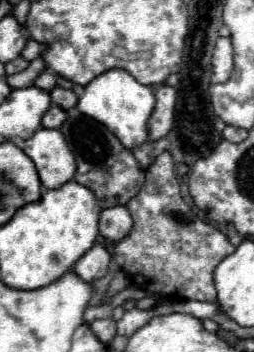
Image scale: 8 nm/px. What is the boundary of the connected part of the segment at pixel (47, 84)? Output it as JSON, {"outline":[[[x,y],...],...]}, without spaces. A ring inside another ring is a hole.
{"outline":[[[43,70],[37,80],[35,80],[35,86],[41,88],[41,90],[51,90],[55,86],[55,74],[51,70]]]}

